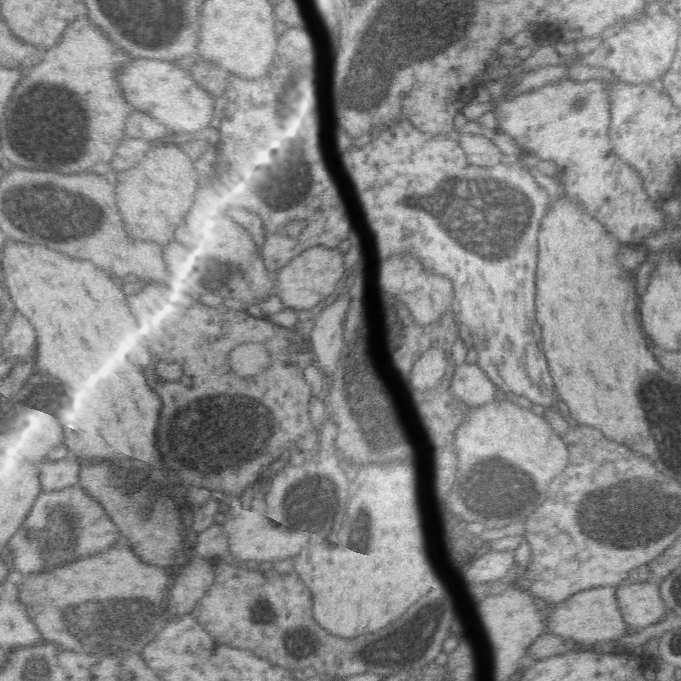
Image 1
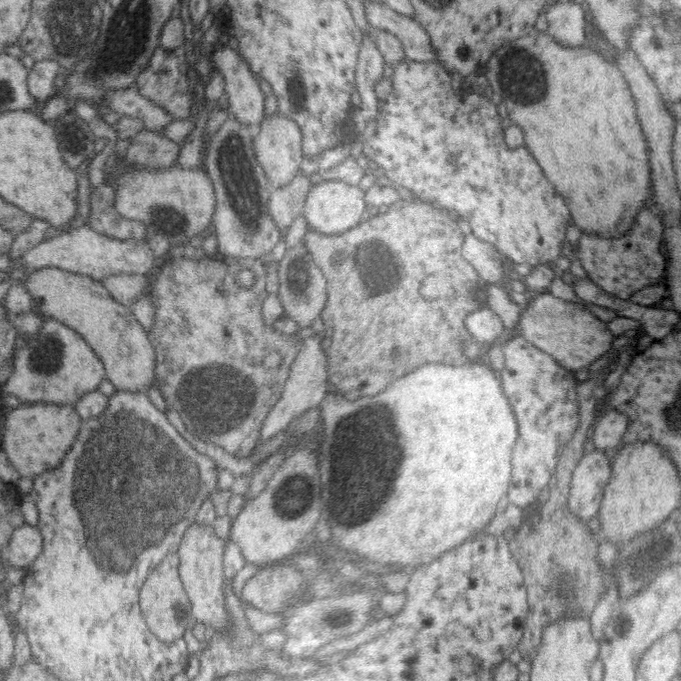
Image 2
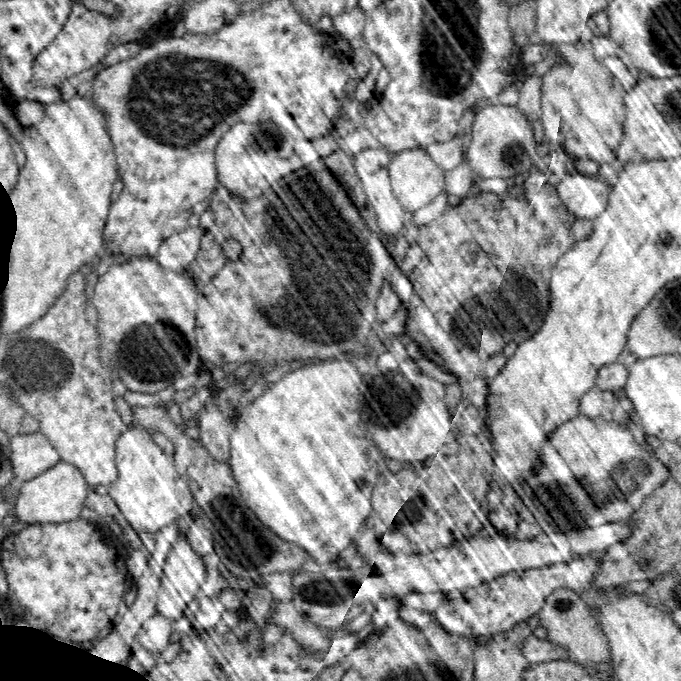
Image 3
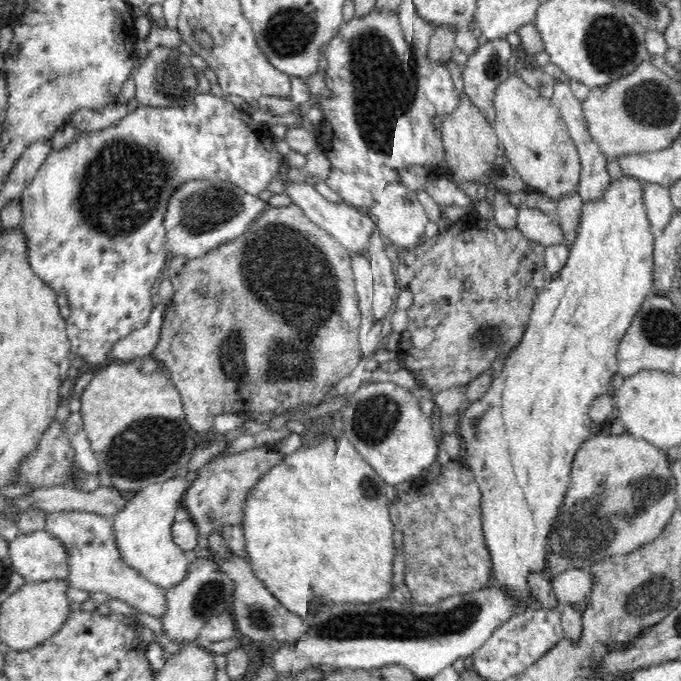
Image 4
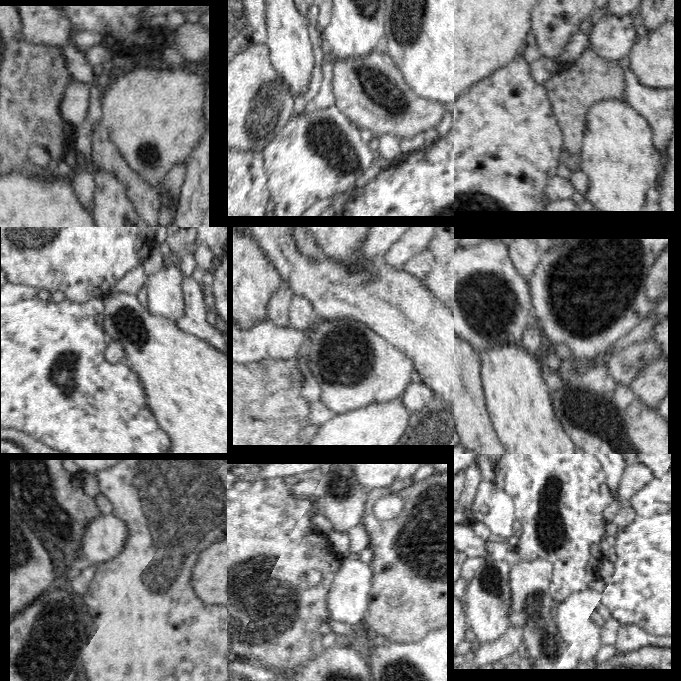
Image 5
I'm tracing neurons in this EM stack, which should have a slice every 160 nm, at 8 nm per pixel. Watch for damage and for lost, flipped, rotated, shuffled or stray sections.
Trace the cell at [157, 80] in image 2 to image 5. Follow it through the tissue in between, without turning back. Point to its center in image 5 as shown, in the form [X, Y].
[463, 540]

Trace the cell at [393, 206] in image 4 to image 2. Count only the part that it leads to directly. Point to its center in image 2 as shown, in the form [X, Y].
[334, 207]

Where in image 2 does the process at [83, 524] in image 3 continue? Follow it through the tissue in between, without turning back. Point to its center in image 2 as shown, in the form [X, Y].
[661, 663]

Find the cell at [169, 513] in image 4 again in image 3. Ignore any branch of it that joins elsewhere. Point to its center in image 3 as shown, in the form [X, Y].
[150, 492]

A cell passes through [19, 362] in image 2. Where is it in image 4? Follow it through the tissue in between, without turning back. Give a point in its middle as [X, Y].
[659, 339]

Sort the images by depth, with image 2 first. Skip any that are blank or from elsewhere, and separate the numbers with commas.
2, 5, 1, 3, 4

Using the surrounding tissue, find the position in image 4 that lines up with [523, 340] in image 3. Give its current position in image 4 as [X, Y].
[508, 373]

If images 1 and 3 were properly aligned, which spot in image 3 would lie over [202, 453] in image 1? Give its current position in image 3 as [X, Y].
[521, 329]

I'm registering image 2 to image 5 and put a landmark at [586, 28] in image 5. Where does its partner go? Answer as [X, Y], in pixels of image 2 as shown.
[559, 480]

